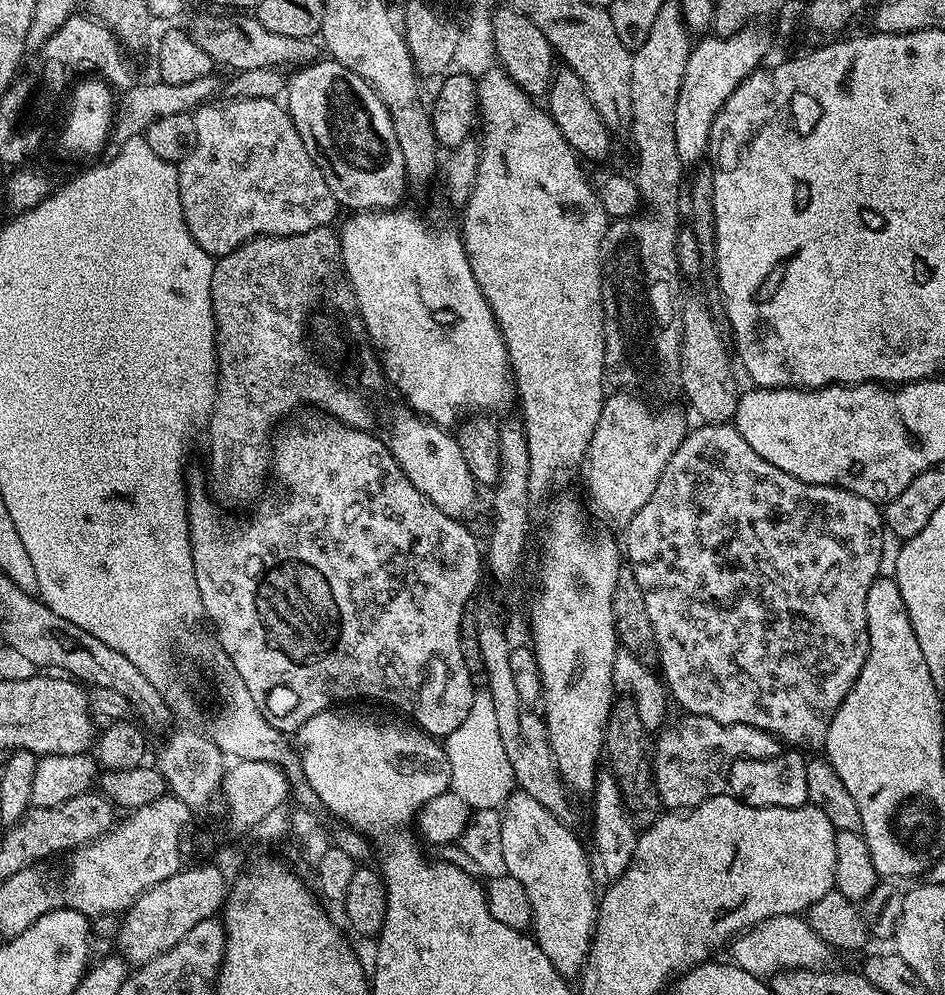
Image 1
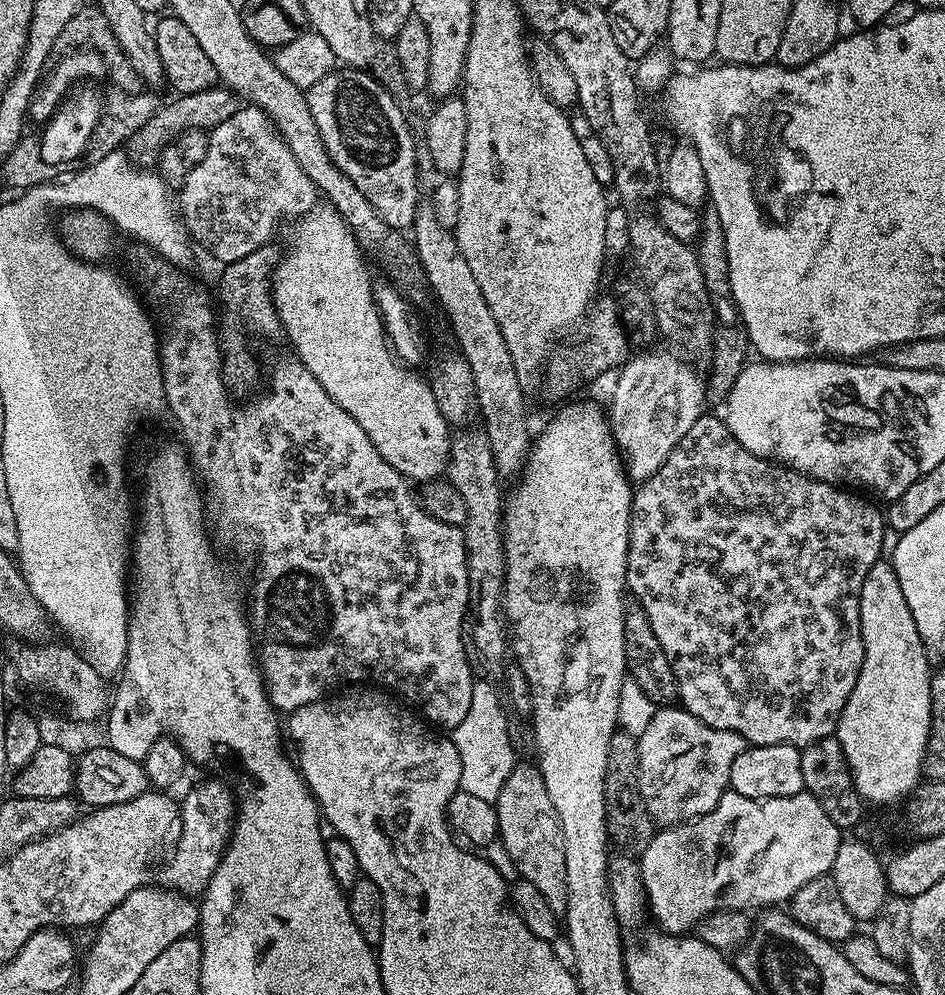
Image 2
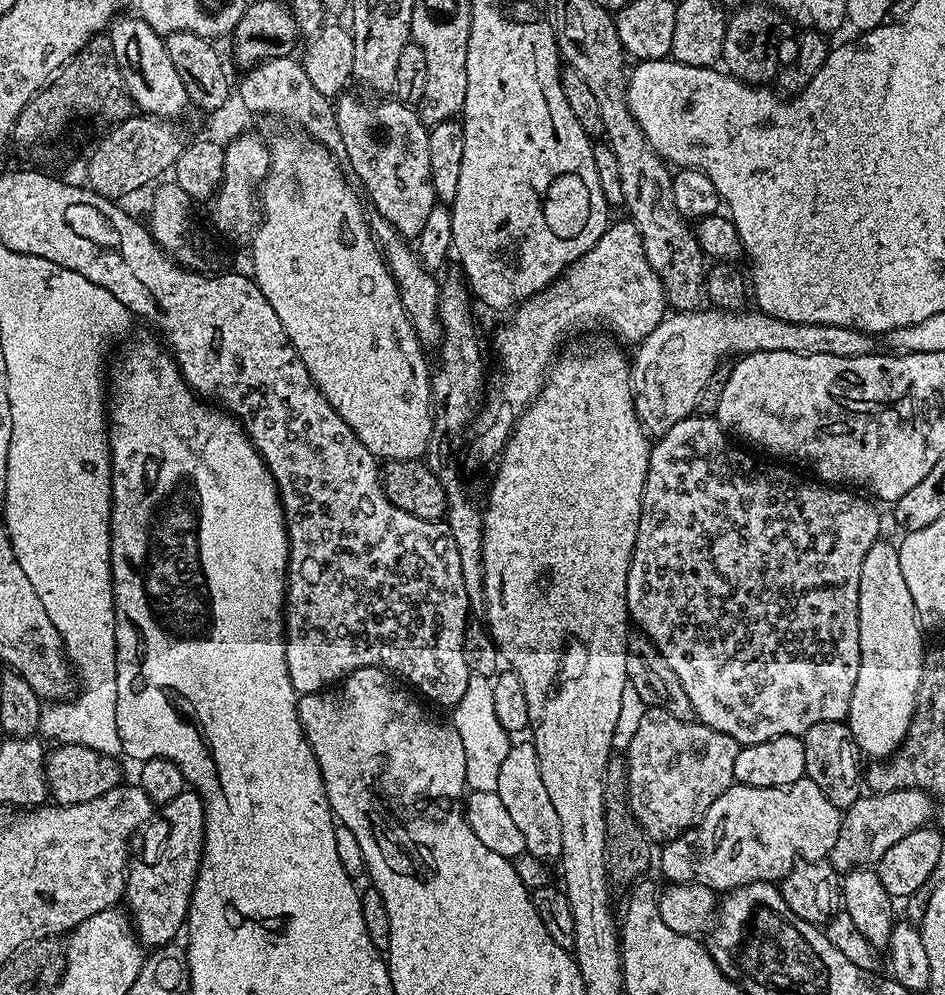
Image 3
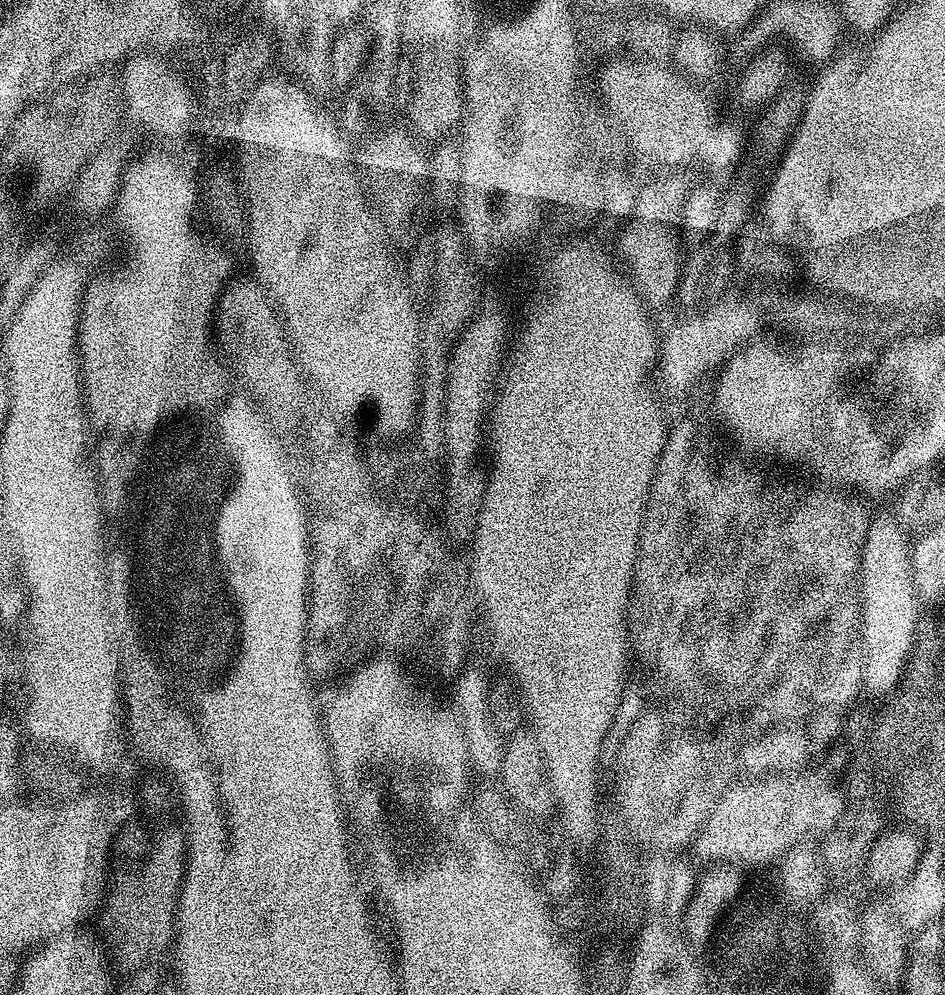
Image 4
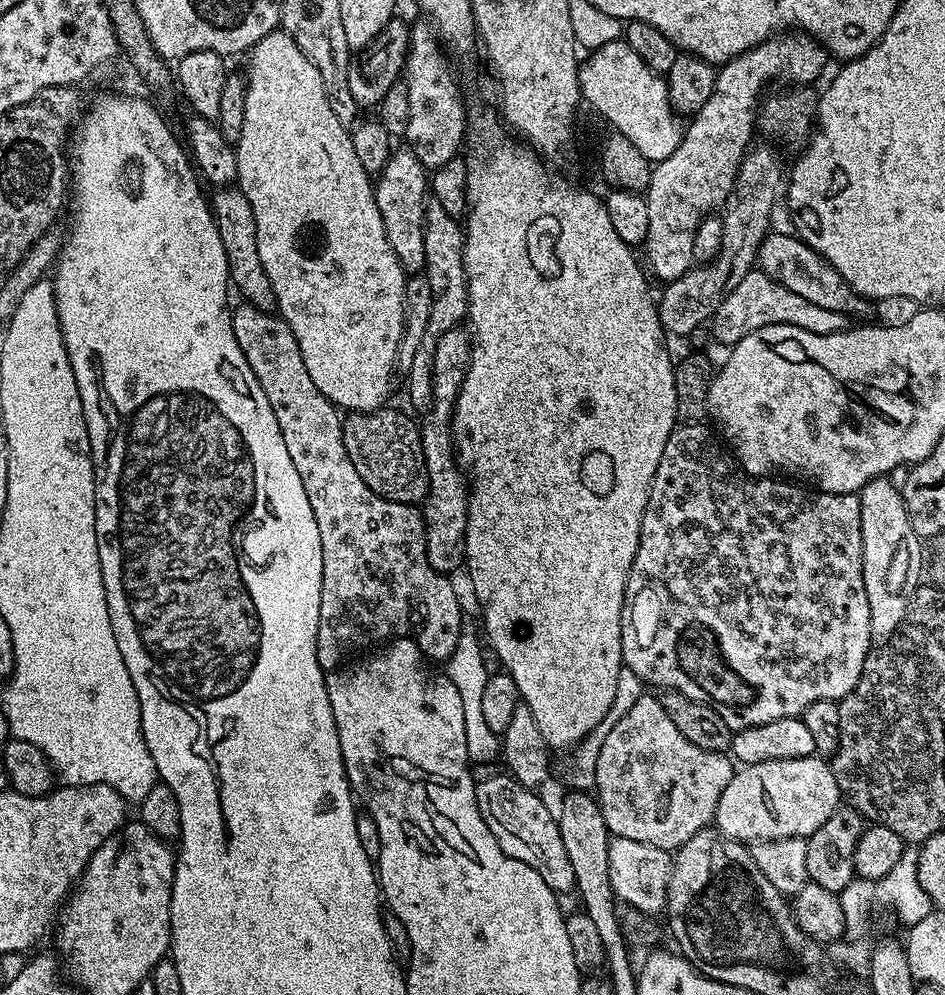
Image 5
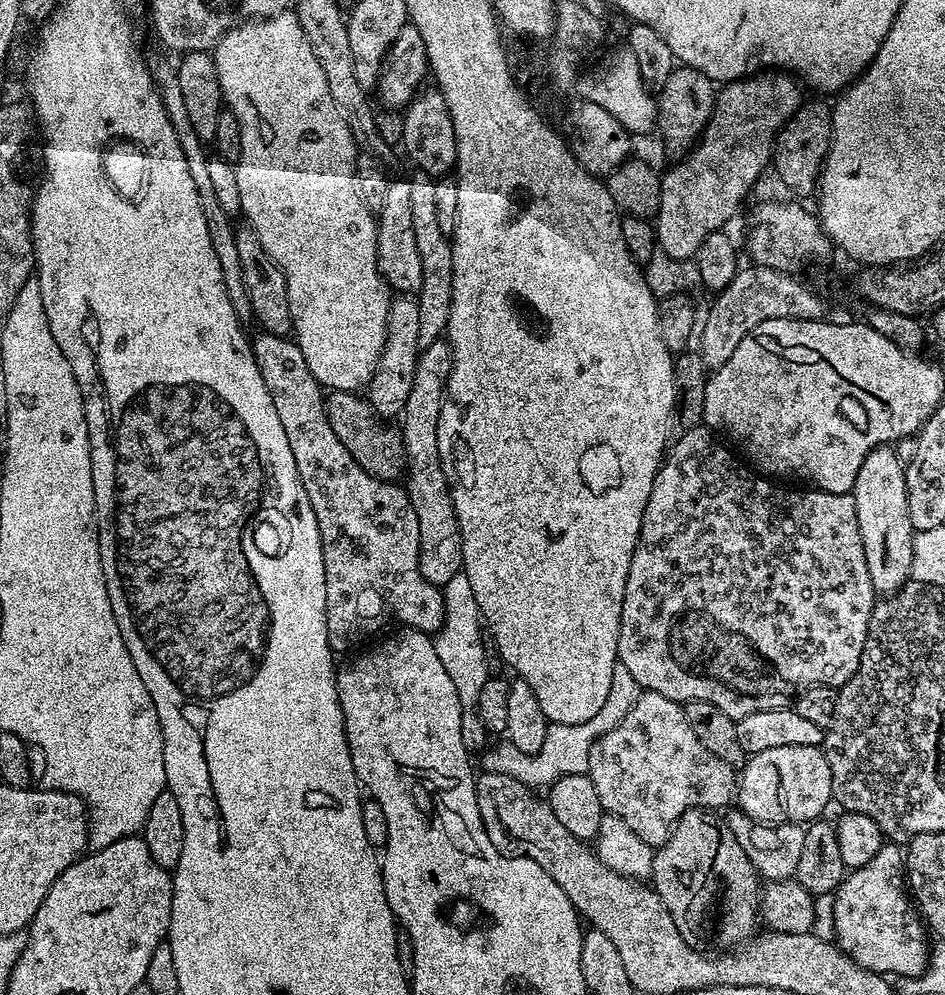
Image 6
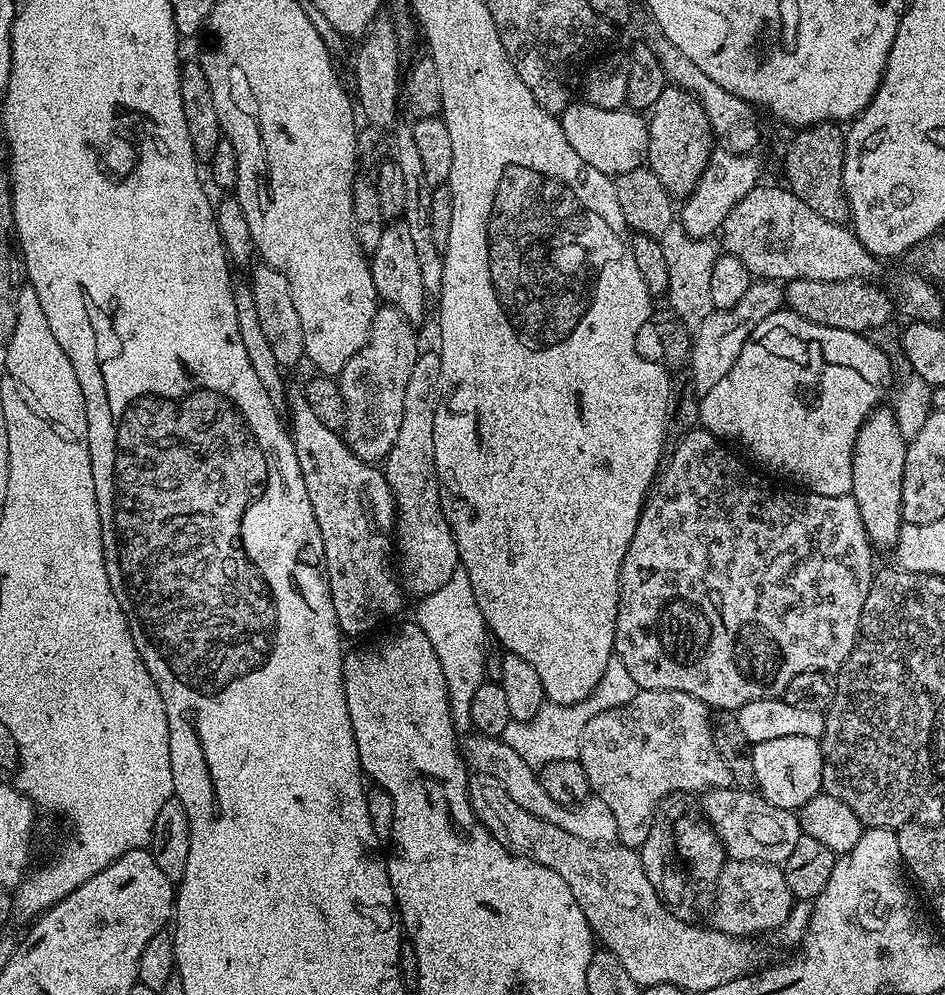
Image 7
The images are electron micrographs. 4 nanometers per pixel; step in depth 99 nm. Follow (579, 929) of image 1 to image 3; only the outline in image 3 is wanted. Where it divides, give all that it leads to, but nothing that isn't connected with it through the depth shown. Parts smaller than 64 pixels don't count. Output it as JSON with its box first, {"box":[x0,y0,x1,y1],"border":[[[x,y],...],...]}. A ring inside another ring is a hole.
{"box":[495,743,562,861],"border":[[[513,743],[502,762],[495,792],[498,798],[502,798],[502,806],[506,806],[510,819],[517,824],[518,830],[522,830],[525,853],[536,860],[559,861],[562,850],[562,822],[558,822],[558,813],[554,811],[550,794],[546,794],[546,785],[542,783],[542,770],[535,744]]]}

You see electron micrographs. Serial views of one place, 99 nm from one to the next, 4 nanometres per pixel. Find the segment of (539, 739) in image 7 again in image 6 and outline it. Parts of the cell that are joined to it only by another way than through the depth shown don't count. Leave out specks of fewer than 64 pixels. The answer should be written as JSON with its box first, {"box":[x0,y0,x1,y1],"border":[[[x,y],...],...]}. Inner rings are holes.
{"box":[479,662,641,790],"border":[[[617,662],[614,666],[614,674],[610,678],[610,694],[606,698],[606,706],[602,706],[602,710],[598,710],[598,714],[594,714],[594,718],[590,718],[587,722],[578,722],[578,726],[549,724],[546,738],[542,741],[542,750],[537,752],[523,752],[518,750],[518,746],[514,746],[507,738],[501,739],[501,744],[494,745],[495,743],[493,743],[479,753],[479,771],[490,774],[506,774],[533,790],[547,789],[548,785],[558,778],[566,778],[570,774],[585,774],[590,766],[590,750],[594,746],[594,742],[602,734],[614,730],[614,726],[618,726],[618,722],[622,722],[622,718],[626,718],[626,714],[630,714],[634,702],[638,702],[641,691],[640,684],[634,682],[630,670],[626,670],[626,666]]]}

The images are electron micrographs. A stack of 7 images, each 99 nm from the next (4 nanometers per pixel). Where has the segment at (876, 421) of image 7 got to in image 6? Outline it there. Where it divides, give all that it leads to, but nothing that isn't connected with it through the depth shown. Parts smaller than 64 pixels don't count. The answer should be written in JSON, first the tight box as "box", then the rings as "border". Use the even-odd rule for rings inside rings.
{"box":[851,447,914,594],"border":[[[895,447],[875,448],[868,452],[866,462],[862,462],[862,470],[858,470],[858,478],[851,490],[854,506],[858,510],[858,530],[862,534],[862,550],[866,550],[866,570],[870,570],[870,582],[877,594],[898,592],[903,584],[908,583],[912,575],[914,529],[910,522],[910,510],[908,509],[905,467],[906,465],[898,460]]]}

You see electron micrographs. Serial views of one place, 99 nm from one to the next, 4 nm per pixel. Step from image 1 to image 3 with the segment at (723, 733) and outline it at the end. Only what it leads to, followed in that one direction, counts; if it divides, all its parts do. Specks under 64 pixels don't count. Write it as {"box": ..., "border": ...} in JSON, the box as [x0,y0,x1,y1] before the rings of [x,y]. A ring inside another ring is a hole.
{"box":[626,707,741,842],"border":[[[645,707],[642,714],[642,722],[638,726],[634,738],[630,738],[630,746],[626,749],[626,763],[628,765],[628,805],[632,807],[632,813],[637,822],[642,826],[642,830],[648,835],[649,840],[653,842],[667,842],[680,836],[686,829],[694,828],[700,823],[700,819],[706,814],[706,810],[710,810],[710,806],[714,806],[716,799],[731,788],[734,783],[734,758],[738,758],[741,745],[734,738],[730,738],[730,734],[722,734],[718,730],[714,730],[710,726],[699,723],[696,720],[679,720],[674,718],[674,714],[666,714],[664,708]]]}

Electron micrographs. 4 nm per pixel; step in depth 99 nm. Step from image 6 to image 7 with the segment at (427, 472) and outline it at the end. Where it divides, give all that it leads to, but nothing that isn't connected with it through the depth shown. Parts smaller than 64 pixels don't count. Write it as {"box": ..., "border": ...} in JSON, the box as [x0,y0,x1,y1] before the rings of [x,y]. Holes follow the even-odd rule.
{"box":[382,351,460,598],"border":[[[421,351],[414,362],[414,368],[407,379],[406,396],[403,399],[402,426],[398,430],[398,439],[395,440],[390,454],[382,461],[382,471],[390,490],[396,499],[396,526],[394,529],[394,548],[400,551],[399,575],[402,584],[409,593],[417,592],[417,597],[423,598],[434,594],[434,590],[442,590],[446,582],[450,582],[450,574],[460,567],[460,551],[456,549],[454,534],[442,514],[440,505],[440,483],[436,477],[434,466],[434,418],[436,405],[440,402],[442,385],[442,362],[439,351]]]}

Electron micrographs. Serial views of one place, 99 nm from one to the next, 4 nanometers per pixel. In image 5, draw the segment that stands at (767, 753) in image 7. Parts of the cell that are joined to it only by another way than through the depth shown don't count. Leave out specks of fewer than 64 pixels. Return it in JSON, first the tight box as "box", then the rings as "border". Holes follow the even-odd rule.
{"box":[714,755,842,842],"border":[[[819,755],[807,756],[806,758],[782,758],[781,760],[771,760],[770,762],[758,762],[757,764],[745,764],[737,767],[732,773],[730,782],[726,786],[726,790],[722,790],[722,798],[718,802],[718,810],[714,821],[715,827],[719,828],[723,836],[730,840],[739,840],[741,842],[755,842],[758,840],[781,840],[782,838],[794,838],[795,836],[809,837],[814,834],[814,830],[818,830],[818,826],[822,826],[822,822],[826,822],[826,818],[830,818],[830,814],[834,814],[836,808],[841,807],[842,797],[838,790],[838,782],[832,773],[832,765],[827,759],[821,758]]]}

